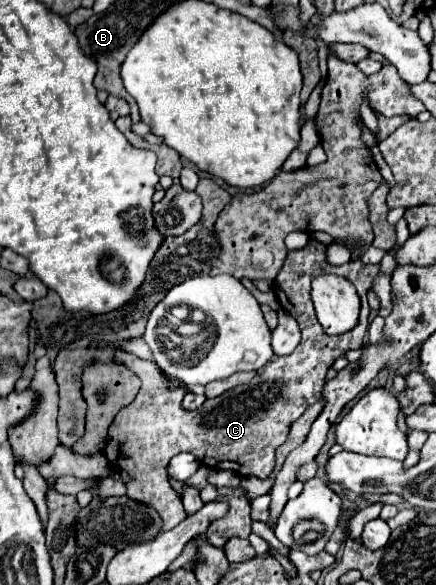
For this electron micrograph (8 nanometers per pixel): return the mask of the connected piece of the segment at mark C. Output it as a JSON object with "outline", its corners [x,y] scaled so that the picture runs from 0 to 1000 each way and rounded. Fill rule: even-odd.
{"outline":[[[711,412],[697,426],[665,429],[647,463],[628,480],[628,497],[642,521],[683,549],[693,566],[693,586],[651,610],[624,610],[573,655],[546,658],[495,682],[472,682],[450,703],[427,703],[417,696],[417,662],[390,662],[376,638],[362,631],[353,617],[321,614],[289,600],[252,600],[252,597],[142,597],[124,621],[124,641],[138,658],[138,706],[133,706],[133,750],[147,761],[170,761],[193,744],[193,713],[197,713],[197,685],[188,679],[188,631],[211,621],[271,621],[312,638],[326,651],[326,662],[312,682],[266,706],[243,750],[234,774],[248,791],[275,805],[298,812],[289,826],[294,850],[349,863],[372,891],[376,908],[404,901],[422,884],[417,863],[362,863],[362,856],[385,856],[399,846],[381,795],[385,788],[417,774],[445,774],[463,795],[482,802],[528,802],[550,805],[550,812],[615,815],[628,802],[628,774],[656,754],[665,726],[711,696],[720,685],[739,682],[739,662],[748,655],[748,634],[766,621],[771,610],[789,607],[798,597],[826,597],[835,583],[835,569],[844,562],[849,525],[839,515],[839,497],[853,491],[853,477],[867,467],[867,453],[835,453],[830,446],[803,446],[784,456],[761,456],[748,450],[743,436],[748,419],[729,412]],[[766,467],[784,470],[821,494],[830,528],[821,556],[784,573],[757,576],[739,566],[725,549],[716,511],[711,511],[711,480],[725,470]]]}

